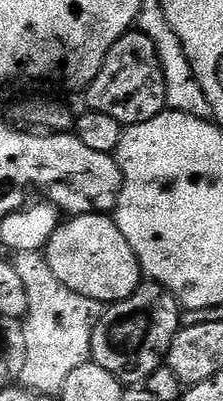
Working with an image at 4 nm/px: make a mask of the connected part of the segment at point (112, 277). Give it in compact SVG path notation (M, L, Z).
M107 214L71 216L60 223L59 228L49 238L45 255L49 270L77 294L98 300L104 306L129 298L141 283L139 259L133 254L133 246L125 242L125 234Z

